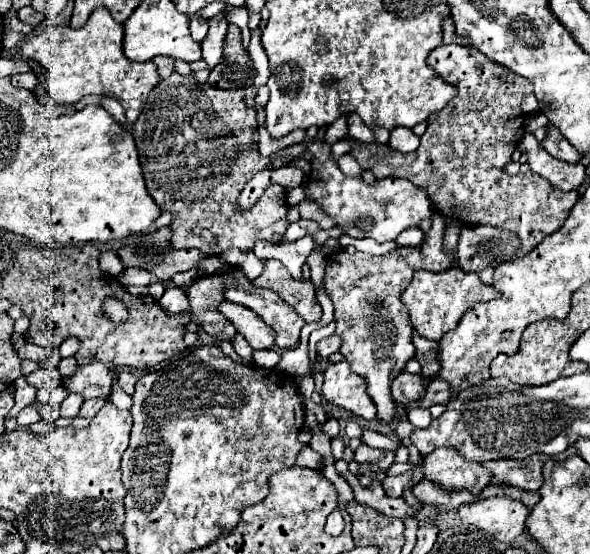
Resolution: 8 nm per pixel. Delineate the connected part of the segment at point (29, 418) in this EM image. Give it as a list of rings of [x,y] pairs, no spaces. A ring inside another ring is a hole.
[[[31,403],[27,405],[19,415],[17,415],[17,421],[19,425],[33,425],[41,419],[41,413],[39,413],[39,403]]]

